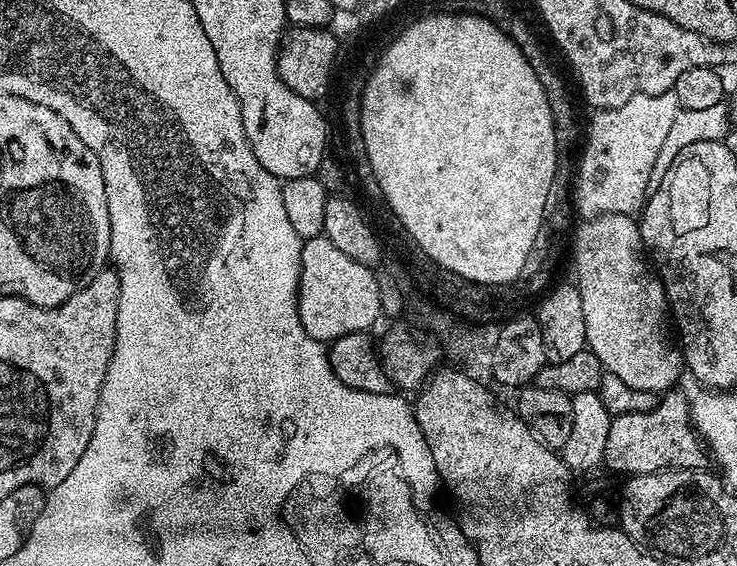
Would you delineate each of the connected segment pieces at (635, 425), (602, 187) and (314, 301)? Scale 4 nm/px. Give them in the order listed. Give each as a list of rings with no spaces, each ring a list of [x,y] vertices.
[[[669,390],[657,399],[654,410],[613,416],[610,434],[606,438],[603,467],[612,472],[624,472],[625,477],[645,476],[674,468],[700,470],[705,467],[706,444],[693,428],[689,412],[689,397],[679,390]]]
[[[675,91],[663,92],[662,94],[638,94],[634,98],[630,98],[630,102],[626,102],[617,108],[606,108],[595,113],[596,117],[588,124],[588,137],[583,137],[582,148],[584,144],[584,153],[580,156],[580,164],[578,160],[578,171],[574,176],[574,204],[576,200],[576,208],[581,212],[581,217],[591,218],[593,216],[603,216],[605,212],[621,212],[627,216],[639,213],[643,209],[650,193],[646,190],[646,182],[650,182],[650,170],[654,170],[654,161],[658,159],[658,150],[662,150],[662,142],[666,138],[666,134],[670,131],[670,126],[674,122],[674,118],[680,112],[681,106],[676,97]]]
[[[324,235],[315,236],[309,240],[303,241],[300,245],[300,289],[296,292],[296,305],[298,306],[298,314],[302,318],[302,326],[306,326],[306,334],[310,334],[310,338],[321,342],[331,342],[342,338],[346,334],[354,334],[355,332],[367,333],[368,327],[375,322],[376,319],[381,319],[382,313],[380,310],[380,282],[377,273],[372,273],[373,269],[367,264],[359,264],[354,262],[354,258],[349,258],[347,254],[342,254],[342,250],[338,250],[338,246],[334,246],[334,242],[327,240]]]

